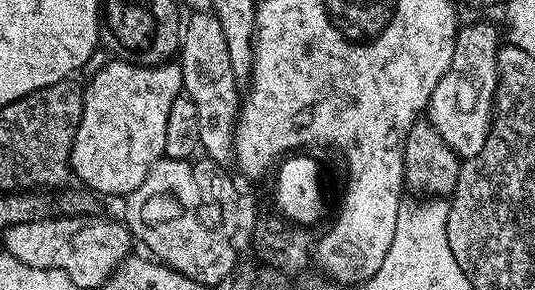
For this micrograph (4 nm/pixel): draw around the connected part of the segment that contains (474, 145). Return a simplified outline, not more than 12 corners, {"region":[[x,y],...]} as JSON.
{"region":[[464,24],[427,120],[462,160],[489,140],[500,35]]}

